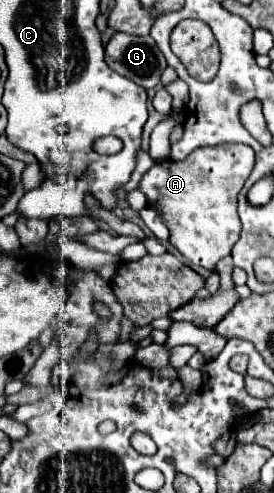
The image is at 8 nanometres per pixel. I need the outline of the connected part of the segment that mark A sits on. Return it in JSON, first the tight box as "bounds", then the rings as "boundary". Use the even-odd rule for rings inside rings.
{"bounds":[139,144,255,272],"boundary":[[[217,144],[195,148],[185,160],[157,160],[141,178],[139,190],[147,196],[147,206],[155,208],[171,232],[169,242],[187,262],[215,272],[215,264],[231,254],[241,232],[237,216],[237,194],[249,178],[255,152],[247,144]]]}

